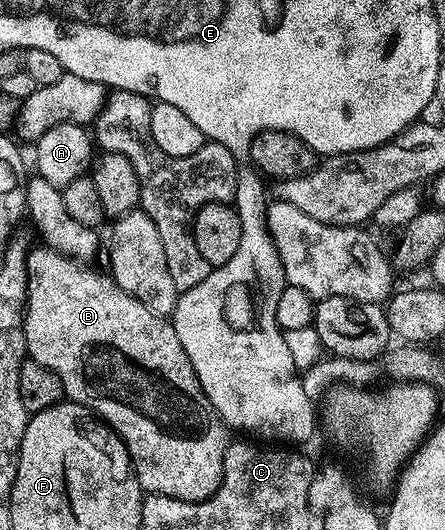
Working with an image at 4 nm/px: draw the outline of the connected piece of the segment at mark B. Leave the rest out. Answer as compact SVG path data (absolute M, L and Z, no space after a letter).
M30 247L25 257L25 266L29 272L29 287L25 291L23 323L25 326L25 351L28 359L39 362L39 366L47 366L47 370L51 370L51 374L59 374L59 382L63 382L66 397L72 403L88 408L94 416L100 418L116 432L129 452L129 463L133 466L133 475L136 476L146 493L191 501L205 500L208 496L213 496L221 484L223 458L227 446L231 443L231 432L221 420L220 414L208 401L207 394L204 393L203 386L200 385L199 378L196 377L195 370L192 369L191 361L187 358L187 351L183 350L183 345L179 342L179 335L175 332L172 322L166 317L151 314L151 310L147 310L147 306L143 306L143 302L131 298L131 294L124 292L114 282L112 275L106 274L104 271L102 271L103 273L96 272L92 268L94 266L92 263L74 260L72 256L65 256L53 248Z

